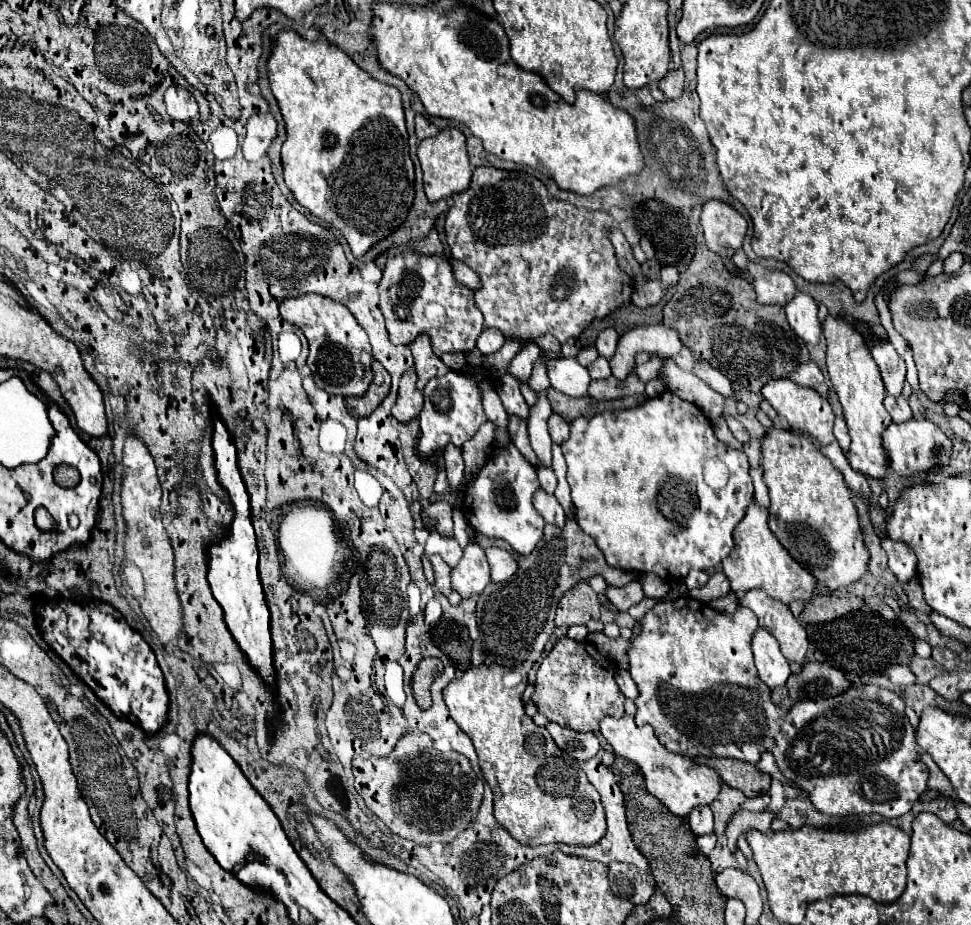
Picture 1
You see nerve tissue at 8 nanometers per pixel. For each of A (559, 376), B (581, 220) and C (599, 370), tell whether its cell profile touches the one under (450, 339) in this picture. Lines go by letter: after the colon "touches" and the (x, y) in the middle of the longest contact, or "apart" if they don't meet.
A: apart
B: touches (478, 308)
C: apart

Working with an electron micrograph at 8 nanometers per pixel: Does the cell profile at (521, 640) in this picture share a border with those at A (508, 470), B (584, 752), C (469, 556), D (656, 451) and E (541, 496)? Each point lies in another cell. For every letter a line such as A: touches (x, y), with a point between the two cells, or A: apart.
A: touches (536, 544)
B: touches (559, 747)
C: touches (484, 588)
D: touches (601, 551)
E: touches (557, 526)

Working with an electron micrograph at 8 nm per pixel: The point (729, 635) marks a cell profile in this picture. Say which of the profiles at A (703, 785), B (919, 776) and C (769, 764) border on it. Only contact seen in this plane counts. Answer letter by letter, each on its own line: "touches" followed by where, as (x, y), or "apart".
A: touches (658, 739)
B: touches (778, 732)
C: touches (760, 755)

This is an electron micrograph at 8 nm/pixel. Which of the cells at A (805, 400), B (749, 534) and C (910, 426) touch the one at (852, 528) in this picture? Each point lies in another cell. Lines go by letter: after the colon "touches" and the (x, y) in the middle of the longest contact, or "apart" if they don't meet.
A: touches (791, 428)
B: touches (785, 547)
C: apart

